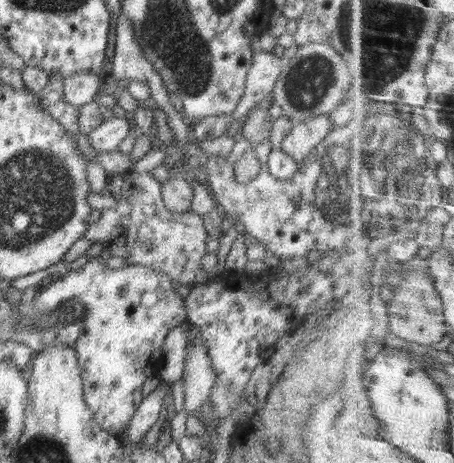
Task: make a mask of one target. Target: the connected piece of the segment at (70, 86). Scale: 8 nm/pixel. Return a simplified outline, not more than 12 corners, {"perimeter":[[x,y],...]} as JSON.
{"perimeter":[[77,71],[64,78],[64,97],[78,109],[93,101],[99,77]]}

